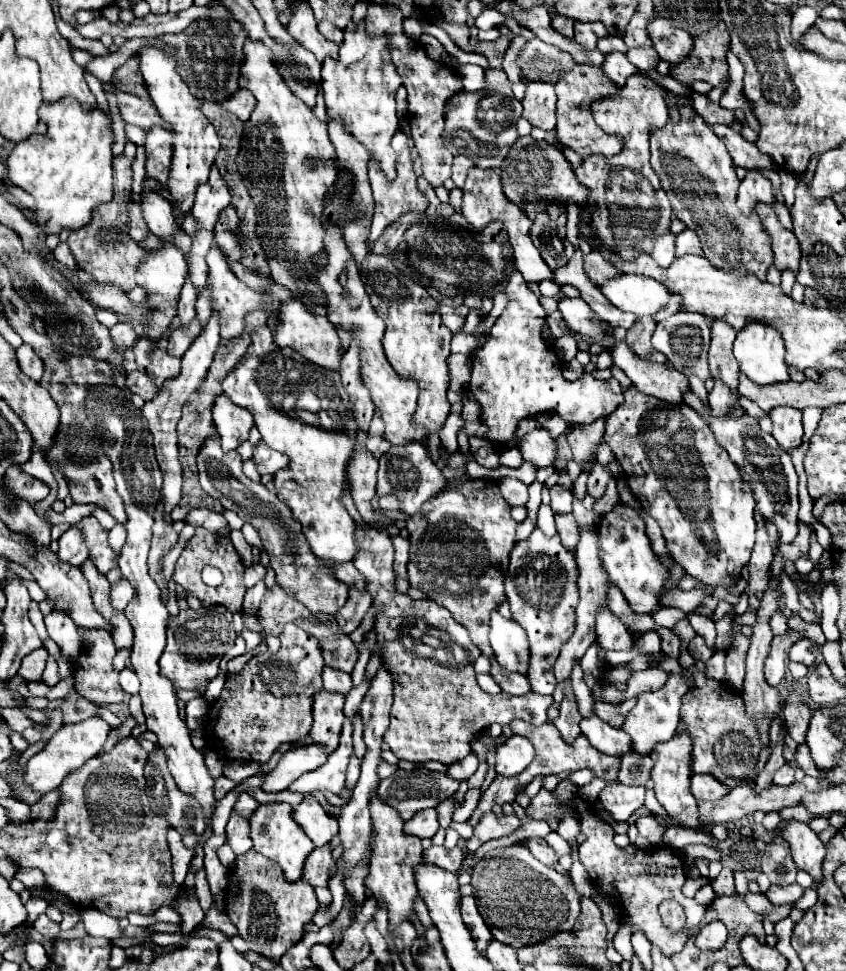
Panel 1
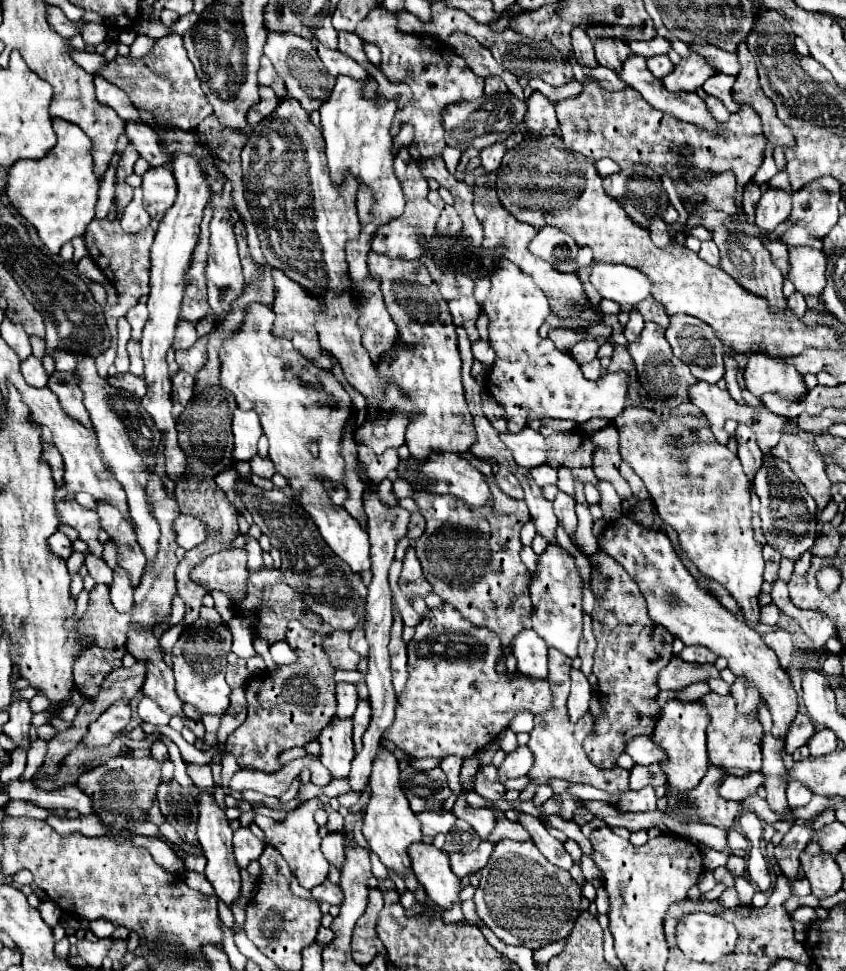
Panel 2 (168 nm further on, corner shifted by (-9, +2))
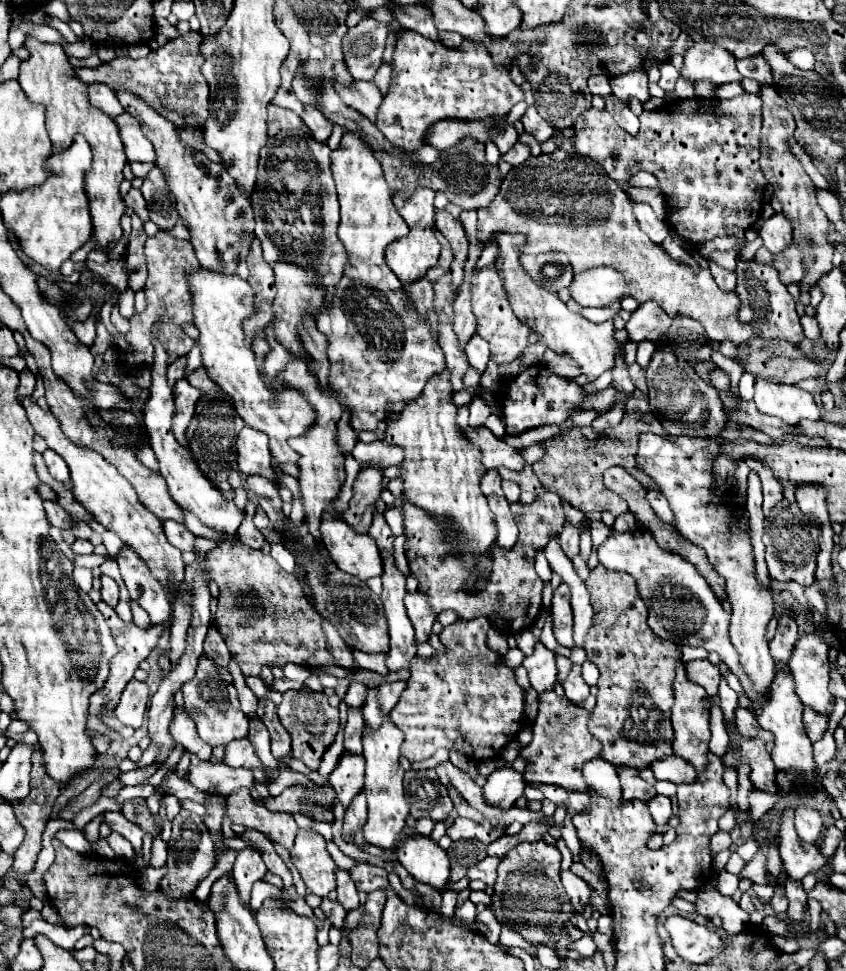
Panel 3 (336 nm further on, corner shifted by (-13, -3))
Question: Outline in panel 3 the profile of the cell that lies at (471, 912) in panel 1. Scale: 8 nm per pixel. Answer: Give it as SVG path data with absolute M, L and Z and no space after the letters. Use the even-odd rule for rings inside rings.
M465 900L461 906L455 908L455 916L457 916L459 920L467 922L467 924L473 924L473 922L475 922L475 916L477 916L477 912L475 912L475 904L473 904L471 900Z

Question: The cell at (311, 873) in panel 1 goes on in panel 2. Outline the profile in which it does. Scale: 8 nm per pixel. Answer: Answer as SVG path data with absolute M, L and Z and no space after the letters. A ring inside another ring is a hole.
M327 879L327 883L321 883L319 887L313 887L311 889L311 895L313 895L313 899L327 901L329 905L339 905L343 901L341 887L339 885L333 885L329 879Z

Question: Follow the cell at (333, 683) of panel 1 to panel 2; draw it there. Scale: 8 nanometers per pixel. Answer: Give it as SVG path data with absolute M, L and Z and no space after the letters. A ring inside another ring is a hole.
M337 683L337 715L351 717L357 707L357 689L353 683Z

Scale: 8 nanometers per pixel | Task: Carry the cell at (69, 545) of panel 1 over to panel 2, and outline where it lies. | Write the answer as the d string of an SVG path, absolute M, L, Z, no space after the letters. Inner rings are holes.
M87 553L87 555L85 555L85 567L87 567L89 575L95 579L95 583L111 585L111 581L113 581L113 571L105 565L103 559Z

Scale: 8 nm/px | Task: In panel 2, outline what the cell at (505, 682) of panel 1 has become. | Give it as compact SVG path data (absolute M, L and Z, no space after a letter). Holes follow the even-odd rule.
M485 477L491 483L491 497L495 499L493 507L471 507L469 503L463 503L461 499L455 499L451 495L431 495L425 491L413 491L407 485L407 491L401 495L409 495L419 505L421 515L427 521L425 533L417 539L417 559L421 561L425 579L431 583L433 591L449 605L453 605L467 621L471 621L477 627L487 627L497 635L515 635L523 629L521 615L531 613L531 597L527 591L529 583L529 569L523 565L519 551L521 551L521 539L519 531L521 527L531 519L529 509L525 501L511 499L497 487L495 477Z

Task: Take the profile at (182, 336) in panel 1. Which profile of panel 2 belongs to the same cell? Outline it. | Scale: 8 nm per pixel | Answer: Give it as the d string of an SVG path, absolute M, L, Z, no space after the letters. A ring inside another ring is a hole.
M207 335L199 337L197 343L193 347L189 347L187 351L177 351L175 353L175 361L189 373L189 375L197 375L197 371L207 363Z

